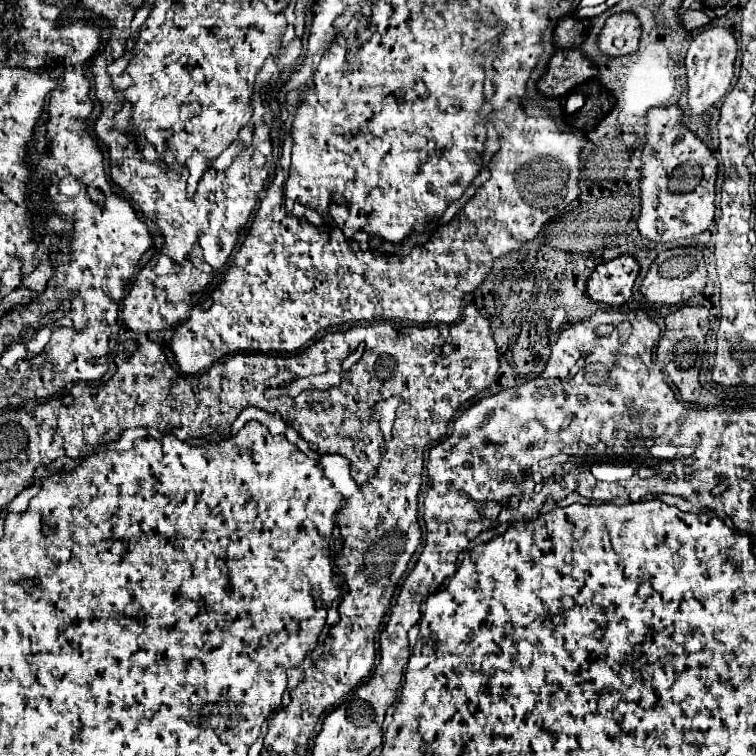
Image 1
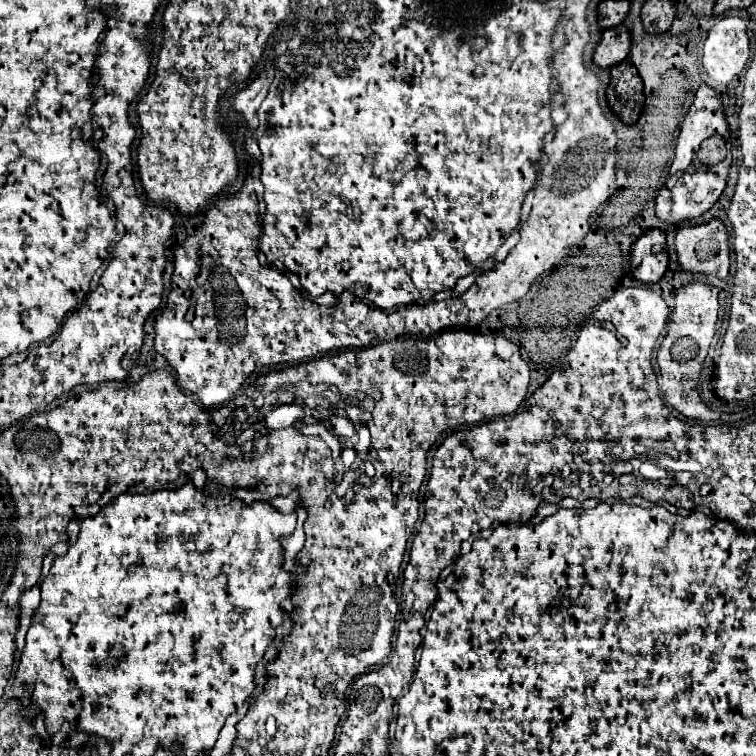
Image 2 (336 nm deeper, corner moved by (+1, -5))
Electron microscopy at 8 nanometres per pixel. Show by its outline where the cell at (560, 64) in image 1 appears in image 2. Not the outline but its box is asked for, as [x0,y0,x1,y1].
[592,25,630,69]

